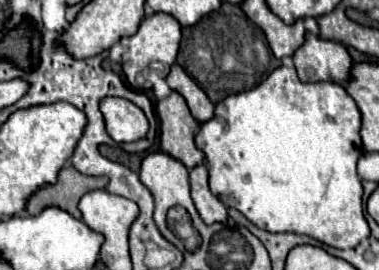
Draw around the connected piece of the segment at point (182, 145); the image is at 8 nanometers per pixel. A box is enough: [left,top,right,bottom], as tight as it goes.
[155,93,205,169]

